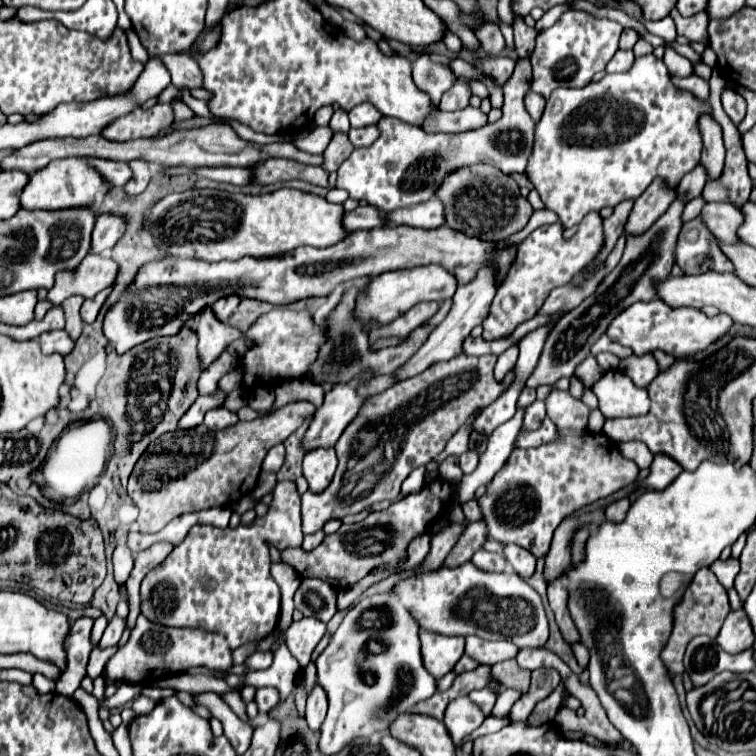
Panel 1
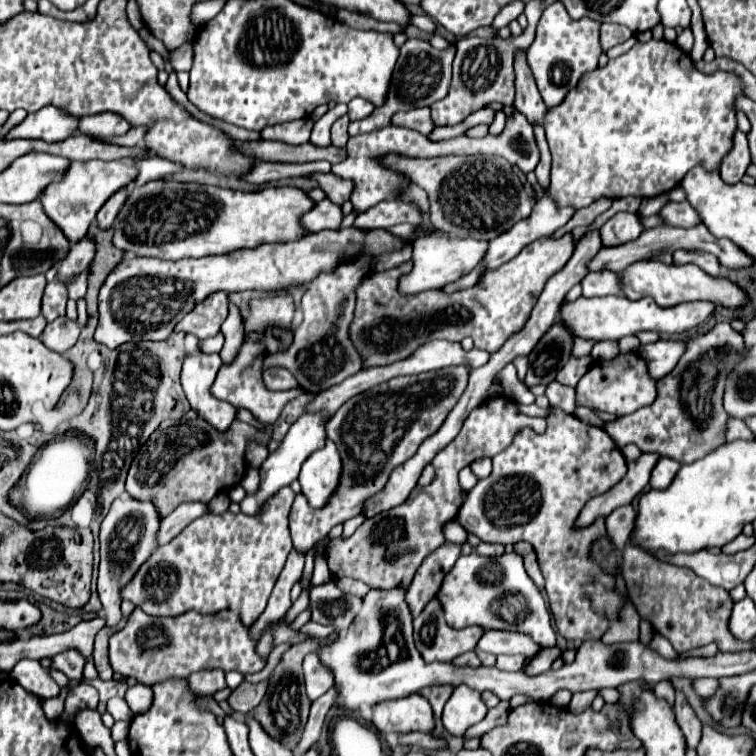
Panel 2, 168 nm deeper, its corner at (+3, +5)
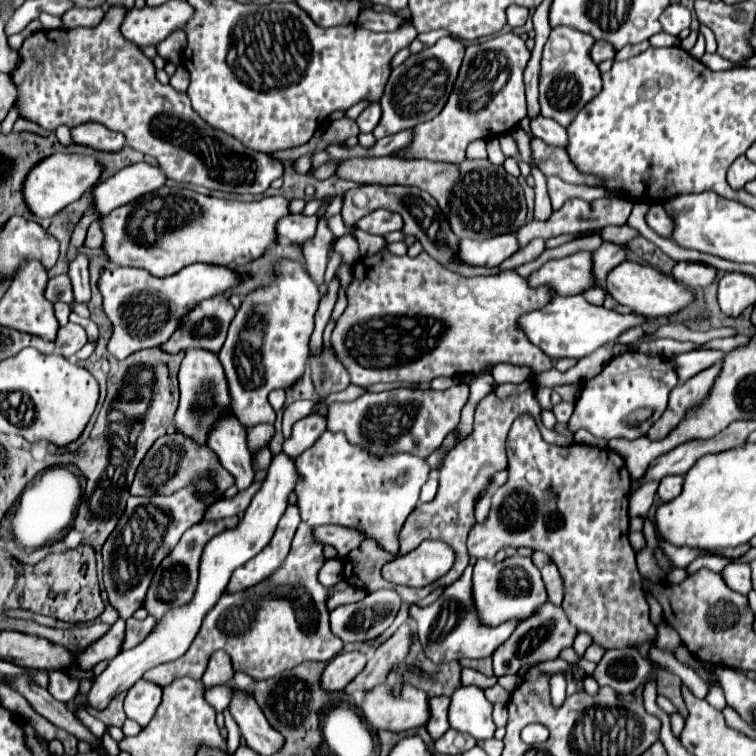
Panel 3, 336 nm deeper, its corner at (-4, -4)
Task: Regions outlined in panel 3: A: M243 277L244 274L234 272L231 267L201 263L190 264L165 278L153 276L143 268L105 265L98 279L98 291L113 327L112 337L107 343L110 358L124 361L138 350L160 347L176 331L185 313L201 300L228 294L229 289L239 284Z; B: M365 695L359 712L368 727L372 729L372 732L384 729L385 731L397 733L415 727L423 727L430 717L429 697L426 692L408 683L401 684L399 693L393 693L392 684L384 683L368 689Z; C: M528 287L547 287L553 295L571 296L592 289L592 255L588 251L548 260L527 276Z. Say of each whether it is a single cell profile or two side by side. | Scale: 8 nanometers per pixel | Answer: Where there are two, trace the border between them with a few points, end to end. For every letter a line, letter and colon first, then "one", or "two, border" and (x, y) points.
A: one
B: one
C: one

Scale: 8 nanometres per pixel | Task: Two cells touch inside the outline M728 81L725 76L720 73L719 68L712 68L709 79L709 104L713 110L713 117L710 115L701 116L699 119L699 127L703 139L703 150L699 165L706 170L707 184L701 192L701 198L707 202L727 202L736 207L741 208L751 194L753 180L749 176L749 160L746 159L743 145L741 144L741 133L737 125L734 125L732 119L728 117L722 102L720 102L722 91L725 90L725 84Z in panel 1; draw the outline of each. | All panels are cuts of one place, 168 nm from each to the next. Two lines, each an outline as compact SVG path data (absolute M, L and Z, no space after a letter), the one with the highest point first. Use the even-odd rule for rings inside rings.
M714 66L712 68L711 76L709 79L709 104L713 110L713 119L720 124L720 128L722 128L722 136L723 143L725 148L725 163L724 168L721 173L720 178L714 181L707 181L707 184L704 185L704 189L701 192L701 198L707 202L727 202L736 207L736 209L741 208L745 204L747 200L749 200L749 196L751 194L751 190L753 187L753 180L749 176L749 160L746 159L743 145L741 144L741 133L738 130L737 125L734 125L732 119L728 117L724 108L722 108L722 102L720 102L722 91L725 90L725 84L728 81L725 76L720 73L719 68Z
M710 115L700 117L699 127L703 139L699 165L706 170L707 179L714 181L720 178L725 163L722 128Z

